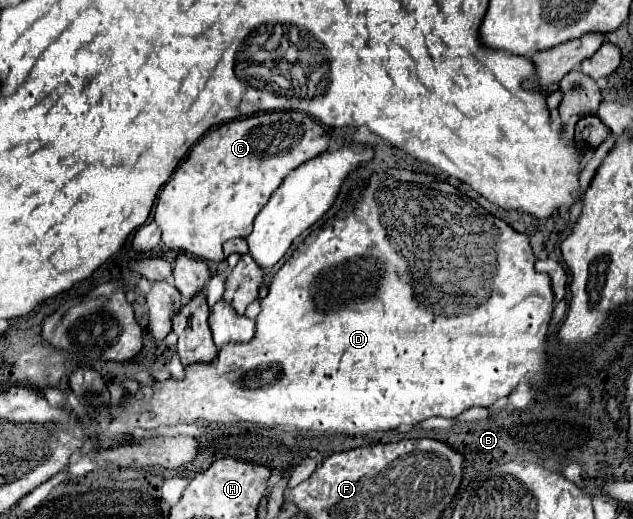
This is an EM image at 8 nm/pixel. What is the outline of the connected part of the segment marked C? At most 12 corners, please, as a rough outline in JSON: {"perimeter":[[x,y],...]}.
{"perimeter":[[305,112],[215,126],[159,192],[169,250],[223,260],[295,166]]}

